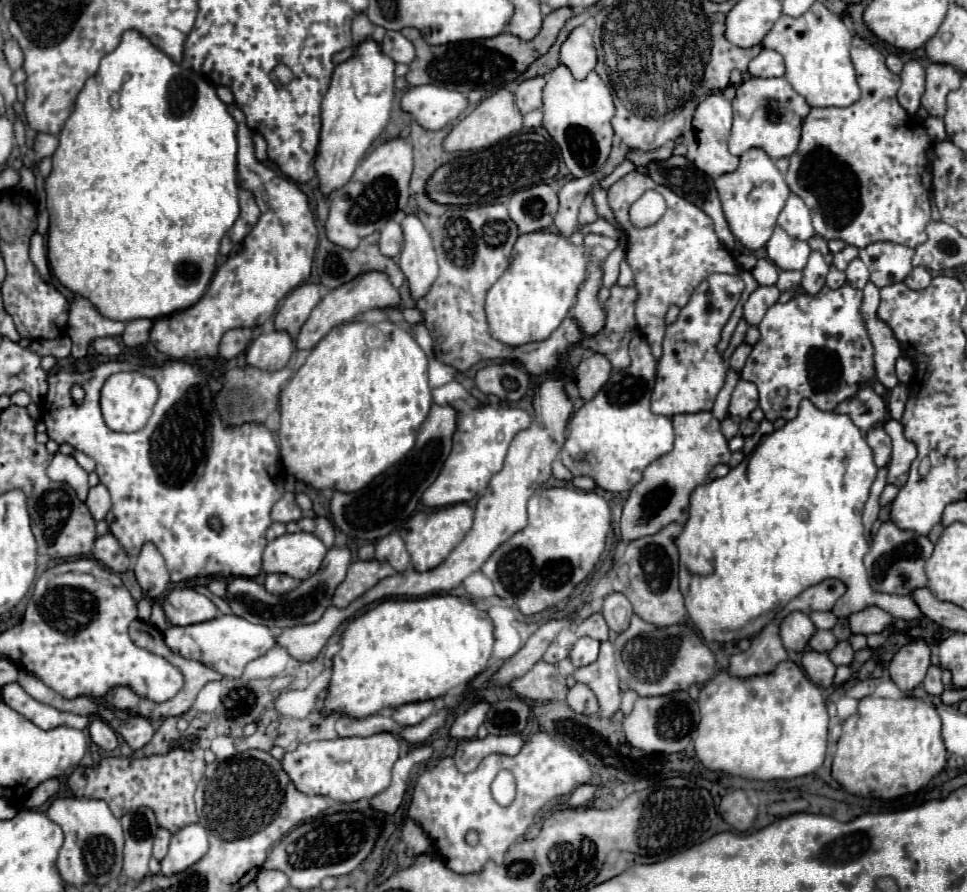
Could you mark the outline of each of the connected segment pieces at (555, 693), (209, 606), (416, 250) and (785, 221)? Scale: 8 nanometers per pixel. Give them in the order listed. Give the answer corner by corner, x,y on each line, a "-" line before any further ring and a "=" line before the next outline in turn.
539,661
523,677
511,679
505,689
531,701
565,701
567,683
555,669
555,665
=
171,589
163,599
163,613
171,625
193,625
215,617
217,607
193,589
=
405,215
401,219
401,229
405,235
405,245
399,255
399,267
411,285
411,295
419,299
427,293
437,277
435,249
417,215
=
789,195
783,211
779,213
777,223
791,235
797,239
807,241
809,237
813,237
813,227
811,227
811,213
807,209
807,205
803,203
803,199
799,195

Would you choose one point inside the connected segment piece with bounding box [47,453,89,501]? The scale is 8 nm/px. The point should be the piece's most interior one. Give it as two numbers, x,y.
65,469

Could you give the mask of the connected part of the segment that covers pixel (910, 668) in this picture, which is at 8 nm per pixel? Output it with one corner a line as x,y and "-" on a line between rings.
915,639
903,645
889,663
889,675
901,691
915,689
931,665
931,647
925,639

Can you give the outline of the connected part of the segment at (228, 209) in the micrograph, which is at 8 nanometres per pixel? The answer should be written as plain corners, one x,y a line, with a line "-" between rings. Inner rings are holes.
135,29
123,33
115,51
101,59
99,71
91,75
83,89
79,91
71,115
67,117
61,133
59,133
59,149
53,153
53,171
45,179
47,193
47,211
49,211
49,235
47,235
47,257
53,275
57,275
59,283
71,289
73,293
87,297
105,317
117,321
133,321
133,319
157,319
161,315
169,315
173,311
185,309
203,297
219,255
219,243
223,235
233,227
239,217
237,203
237,123
229,115
227,105
217,97
215,87
195,71
183,71
171,57
167,57
161,49
157,49
145,35
-
119,95
119,107
111,107
109,99

